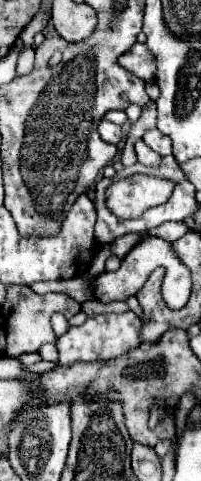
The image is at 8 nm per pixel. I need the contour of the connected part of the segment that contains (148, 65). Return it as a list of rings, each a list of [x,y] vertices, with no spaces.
[[[132,45],[130,53],[124,53],[122,59],[120,59],[122,67],[124,69],[130,69],[132,75],[144,79],[144,81],[150,81],[154,79],[154,73],[156,73],[156,65],[154,65],[154,57],[148,53],[146,45]]]

